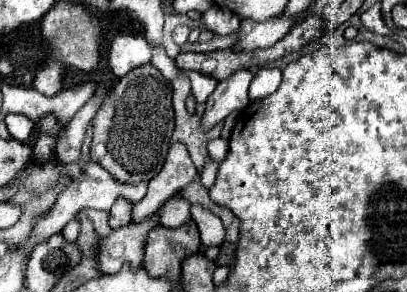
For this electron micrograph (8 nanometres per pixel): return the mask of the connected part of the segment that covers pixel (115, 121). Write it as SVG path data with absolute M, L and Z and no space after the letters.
M142 65L126 73L104 99L94 117L92 159L106 167L118 183L142 183L156 177L166 161L174 131L172 85L154 65Z

